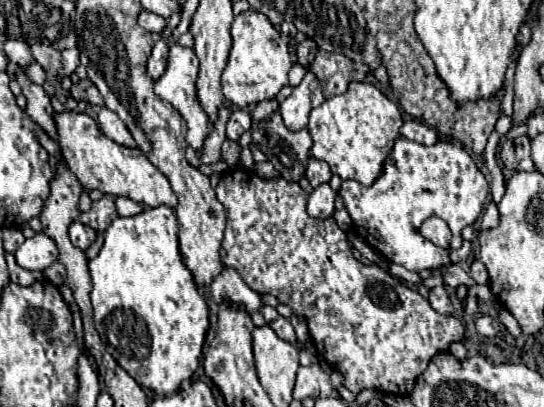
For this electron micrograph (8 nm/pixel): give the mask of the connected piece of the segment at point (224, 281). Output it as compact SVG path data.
M223 269L223 273L213 281L213 285L209 287L211 297L215 303L221 303L223 299L235 301L235 303L243 303L245 309L251 313L251 319L255 323L255 327L263 327L265 319L259 313L261 307L261 295L255 293L253 289L249 289L243 279L239 277L239 273L235 273L235 269Z

